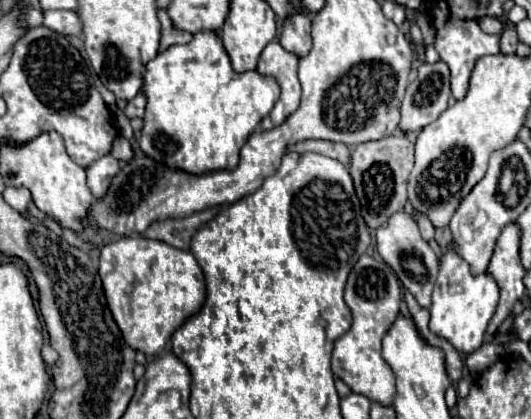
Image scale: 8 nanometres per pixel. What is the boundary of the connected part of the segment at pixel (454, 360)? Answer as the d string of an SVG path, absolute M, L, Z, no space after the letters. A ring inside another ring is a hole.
M428 333L428 343L432 343L434 347L440 347L444 351L444 365L446 365L446 373L448 377L456 383L460 377L462 377L462 371L464 371L464 361L462 361L462 355L444 339Z

